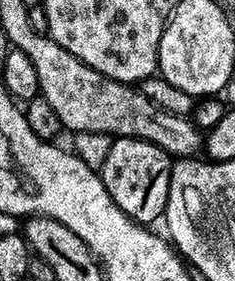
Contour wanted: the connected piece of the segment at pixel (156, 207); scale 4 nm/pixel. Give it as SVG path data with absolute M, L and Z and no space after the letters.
M129 136L113 139L106 154L106 162L99 168L110 198L131 220L145 226L152 226L163 217L170 194L170 174L174 160L167 152L145 140Z

